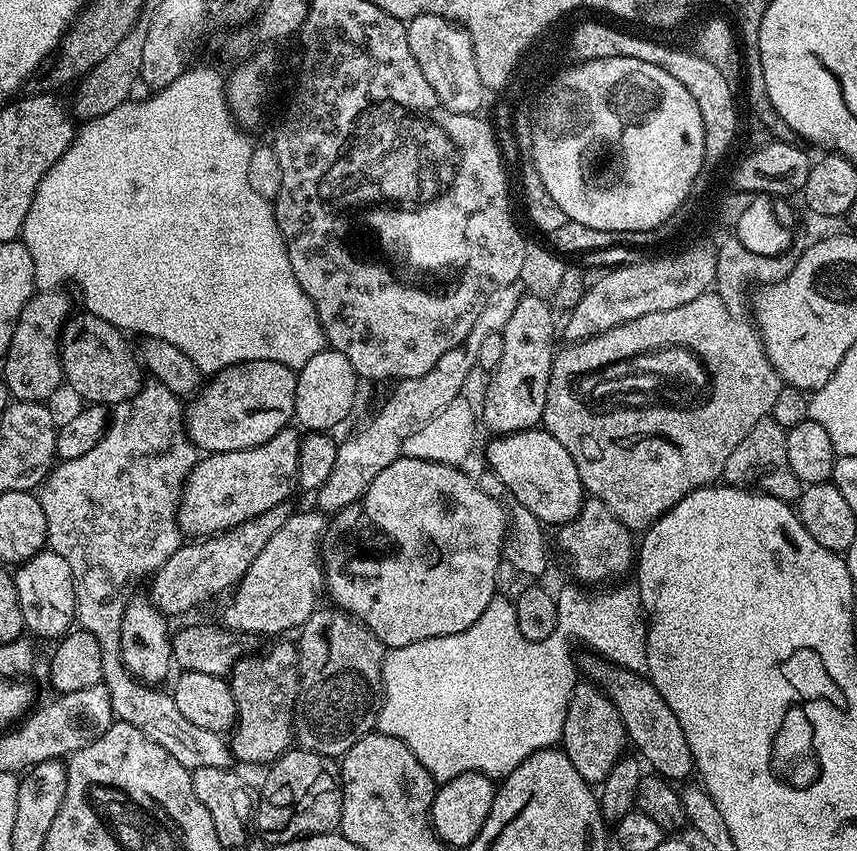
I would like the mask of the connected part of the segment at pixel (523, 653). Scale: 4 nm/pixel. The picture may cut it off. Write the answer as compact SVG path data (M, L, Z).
M628 584L613 592L585 590L580 586L570 589L566 622L561 623L550 638L527 640L522 630L518 630L515 603L511 599L494 598L490 606L482 610L482 618L458 634L426 638L410 646L391 649L382 666L384 691L376 728L390 738L406 742L414 758L426 766L437 782L458 778L458 774L467 772L482 772L493 778L509 776L530 754L557 747L563 741L568 700L578 683L578 660L575 655L572 657L572 640L589 644L593 653L612 661L617 668L647 673L648 622L640 601L640 589Z

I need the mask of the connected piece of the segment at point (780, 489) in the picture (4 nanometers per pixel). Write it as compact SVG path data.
M770 418L754 422L754 426L745 434L742 442L738 442L738 446L734 446L730 458L726 458L723 483L734 488L764 492L779 500L789 502L799 500L802 485L800 479L794 474L794 470L790 470L790 458L786 458L787 437L787 431Z

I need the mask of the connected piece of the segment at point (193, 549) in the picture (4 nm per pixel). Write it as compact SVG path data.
M287 503L274 506L270 510L266 510L266 514L258 514L254 518L250 518L246 522L242 522L238 526L228 529L226 532L217 532L215 536L205 536L203 538L193 539L191 542L181 543L180 549L174 554L170 554L170 558L166 558L166 562L157 568L152 580L152 592L150 591L150 599L154 607L164 613L165 617L180 616L183 612L191 610L195 604L204 604L207 600L212 600L215 596L220 596L224 591L235 589L236 585L250 569L251 563L262 552L262 548L266 546L266 542L278 533L284 523L287 522L290 515L290 508Z

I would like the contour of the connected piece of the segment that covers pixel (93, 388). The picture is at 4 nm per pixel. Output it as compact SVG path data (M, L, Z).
M81 311L73 315L60 338L64 384L78 395L85 396L88 404L115 406L132 398L144 383L144 372L128 340L129 337L119 328L94 314Z

